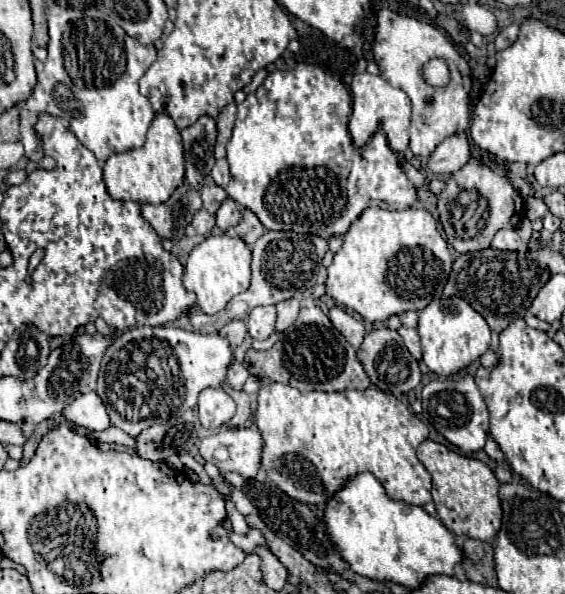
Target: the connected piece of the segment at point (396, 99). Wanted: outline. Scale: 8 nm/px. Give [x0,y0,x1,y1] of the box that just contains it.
[348,72,412,152]

